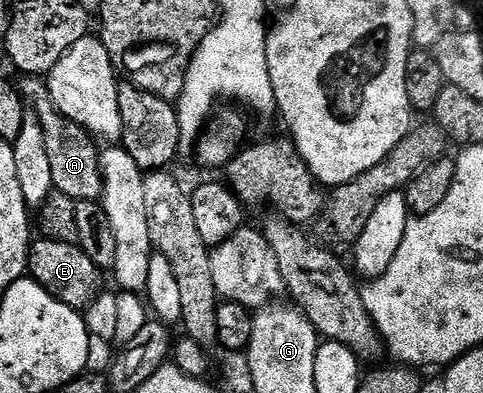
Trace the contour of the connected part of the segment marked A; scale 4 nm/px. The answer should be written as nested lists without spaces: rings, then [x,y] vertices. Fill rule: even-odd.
[[[25,76],[20,80],[22,81],[19,82],[21,96],[31,107],[43,130],[54,191],[76,202],[98,201],[102,194],[102,172],[100,151],[98,147],[95,148],[96,143],[92,135],[59,113],[51,100],[48,83],[44,79]]]

